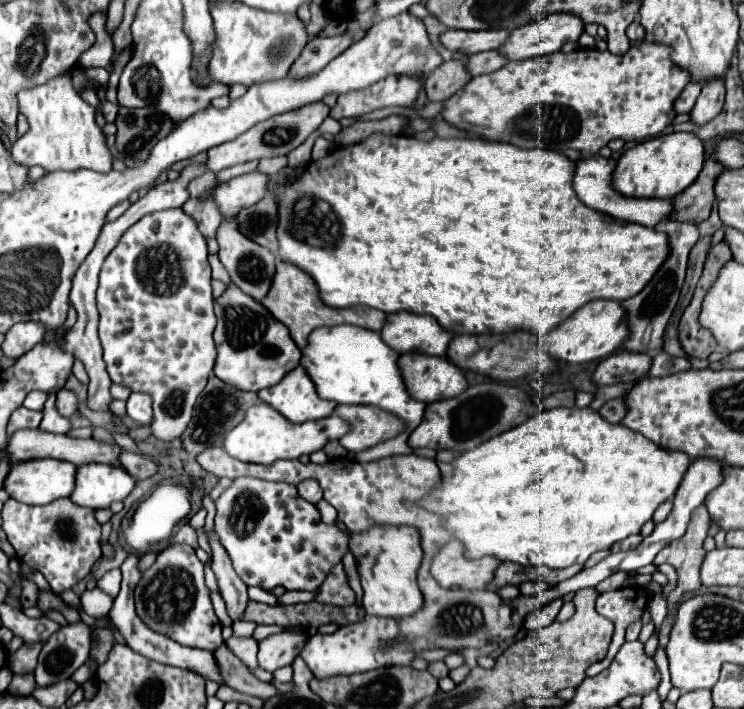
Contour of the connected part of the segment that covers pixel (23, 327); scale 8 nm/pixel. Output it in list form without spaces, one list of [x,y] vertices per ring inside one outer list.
[[[33,320],[27,322],[17,322],[7,334],[5,334],[5,342],[1,344],[1,350],[5,356],[9,358],[19,358],[21,354],[25,354],[27,350],[31,350],[37,342],[43,340],[45,336],[45,326],[37,324]]]

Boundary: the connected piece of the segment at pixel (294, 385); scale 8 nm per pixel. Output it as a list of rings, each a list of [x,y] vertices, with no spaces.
[[[301,366],[293,368],[293,372],[289,372],[273,388],[261,390],[259,398],[291,422],[307,422],[331,416],[337,406],[335,402],[317,396],[311,378]]]

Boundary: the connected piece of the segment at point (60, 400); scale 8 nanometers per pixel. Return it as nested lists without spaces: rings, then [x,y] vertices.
[[[57,392],[57,400],[55,400],[57,412],[65,418],[71,418],[75,414],[77,408],[77,398],[73,392]]]

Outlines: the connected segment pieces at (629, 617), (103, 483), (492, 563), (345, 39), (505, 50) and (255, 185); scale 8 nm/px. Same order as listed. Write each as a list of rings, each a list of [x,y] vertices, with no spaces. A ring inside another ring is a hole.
[[[619,588],[613,592],[599,594],[597,612],[615,624],[615,634],[613,634],[613,640],[609,646],[609,654],[605,656],[605,660],[591,666],[587,670],[587,676],[597,676],[605,668],[609,668],[615,654],[619,652],[619,648],[625,642],[625,628],[631,622],[639,620],[639,616],[645,610],[645,604],[647,604],[647,592],[643,588]]]
[[[81,464],[77,466],[77,486],[69,498],[91,510],[109,508],[111,502],[125,500],[135,482],[137,478],[109,464]]]
[[[451,540],[445,544],[439,554],[433,558],[431,574],[443,588],[485,588],[489,580],[493,580],[493,572],[501,562],[495,556],[483,556],[477,560],[469,560],[465,556],[465,548],[461,542]]]
[[[345,32],[341,36],[331,38],[315,38],[307,44],[303,54],[295,60],[295,64],[289,70],[289,76],[311,76],[313,72],[319,72],[325,68],[335,56],[345,52],[351,46],[351,36]]]
[[[551,14],[539,22],[515,28],[499,52],[511,62],[553,54],[563,44],[577,42],[583,28],[581,18],[573,14]]]
[[[251,172],[219,184],[213,192],[213,198],[219,204],[223,216],[235,216],[243,208],[257,204],[265,196],[265,192],[269,192],[269,184],[271,178],[267,174]]]

